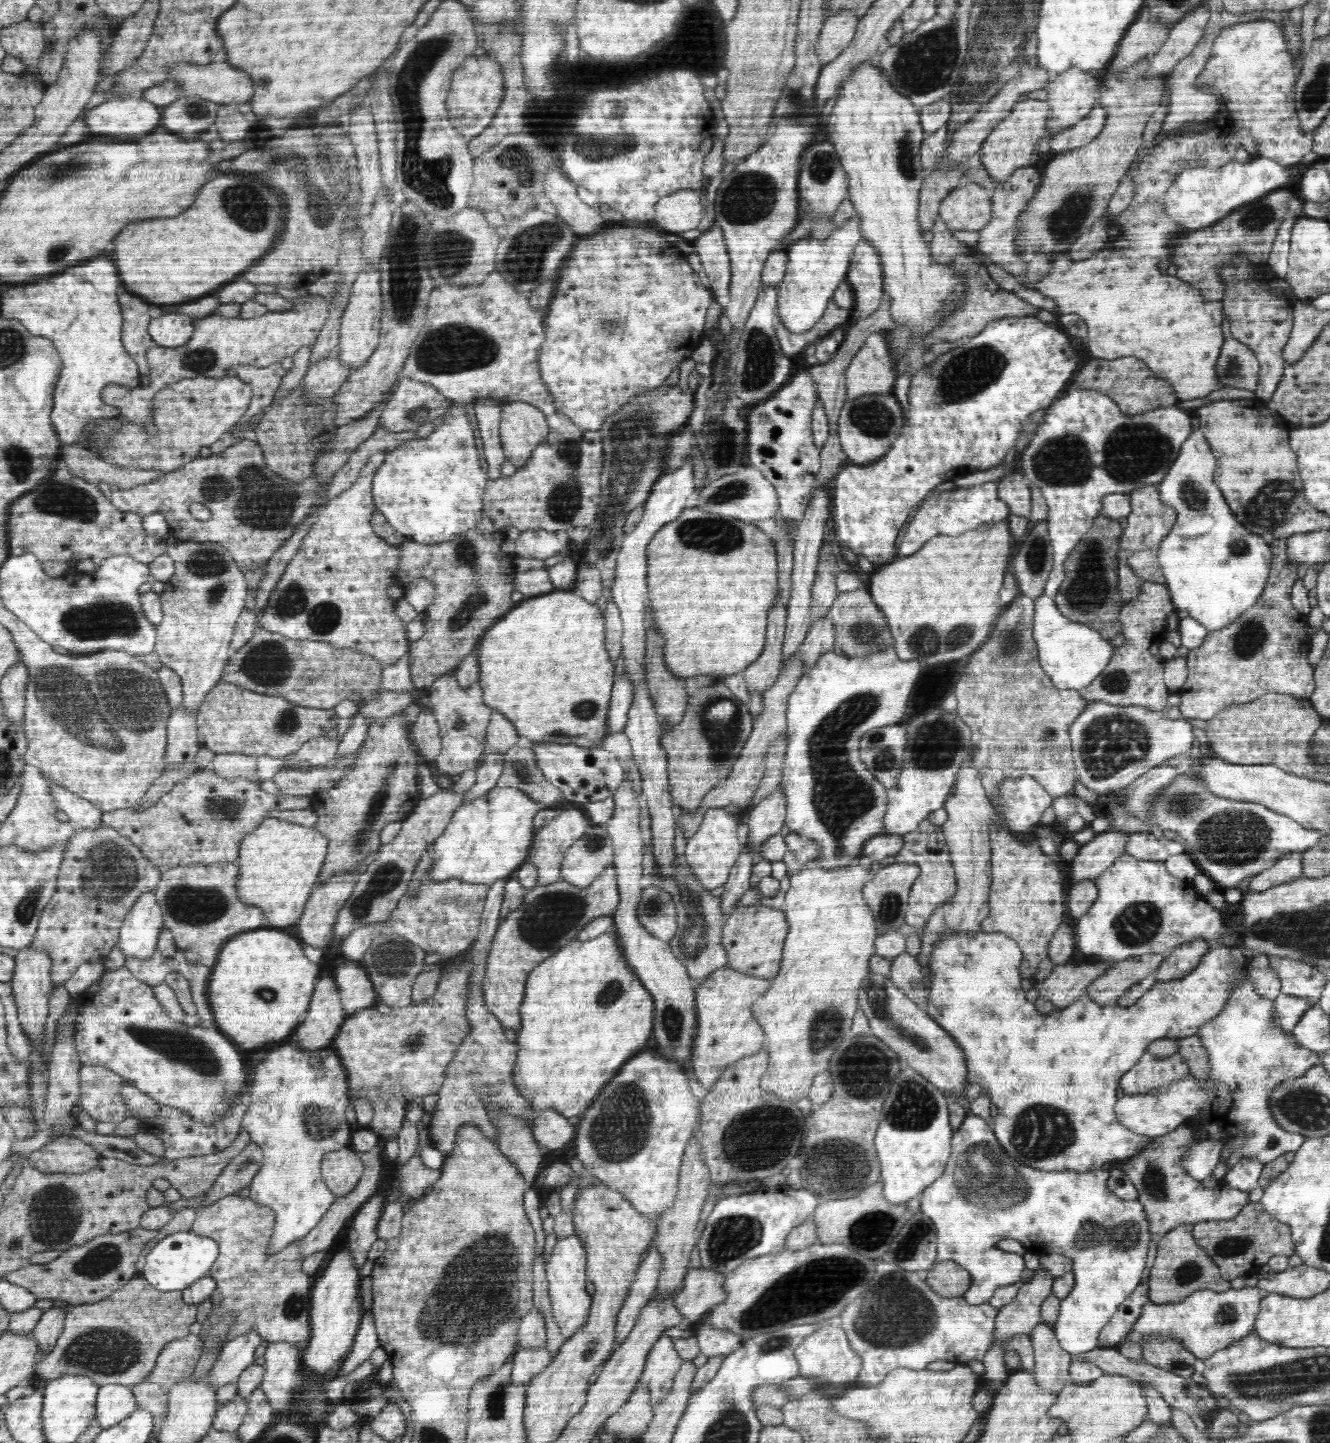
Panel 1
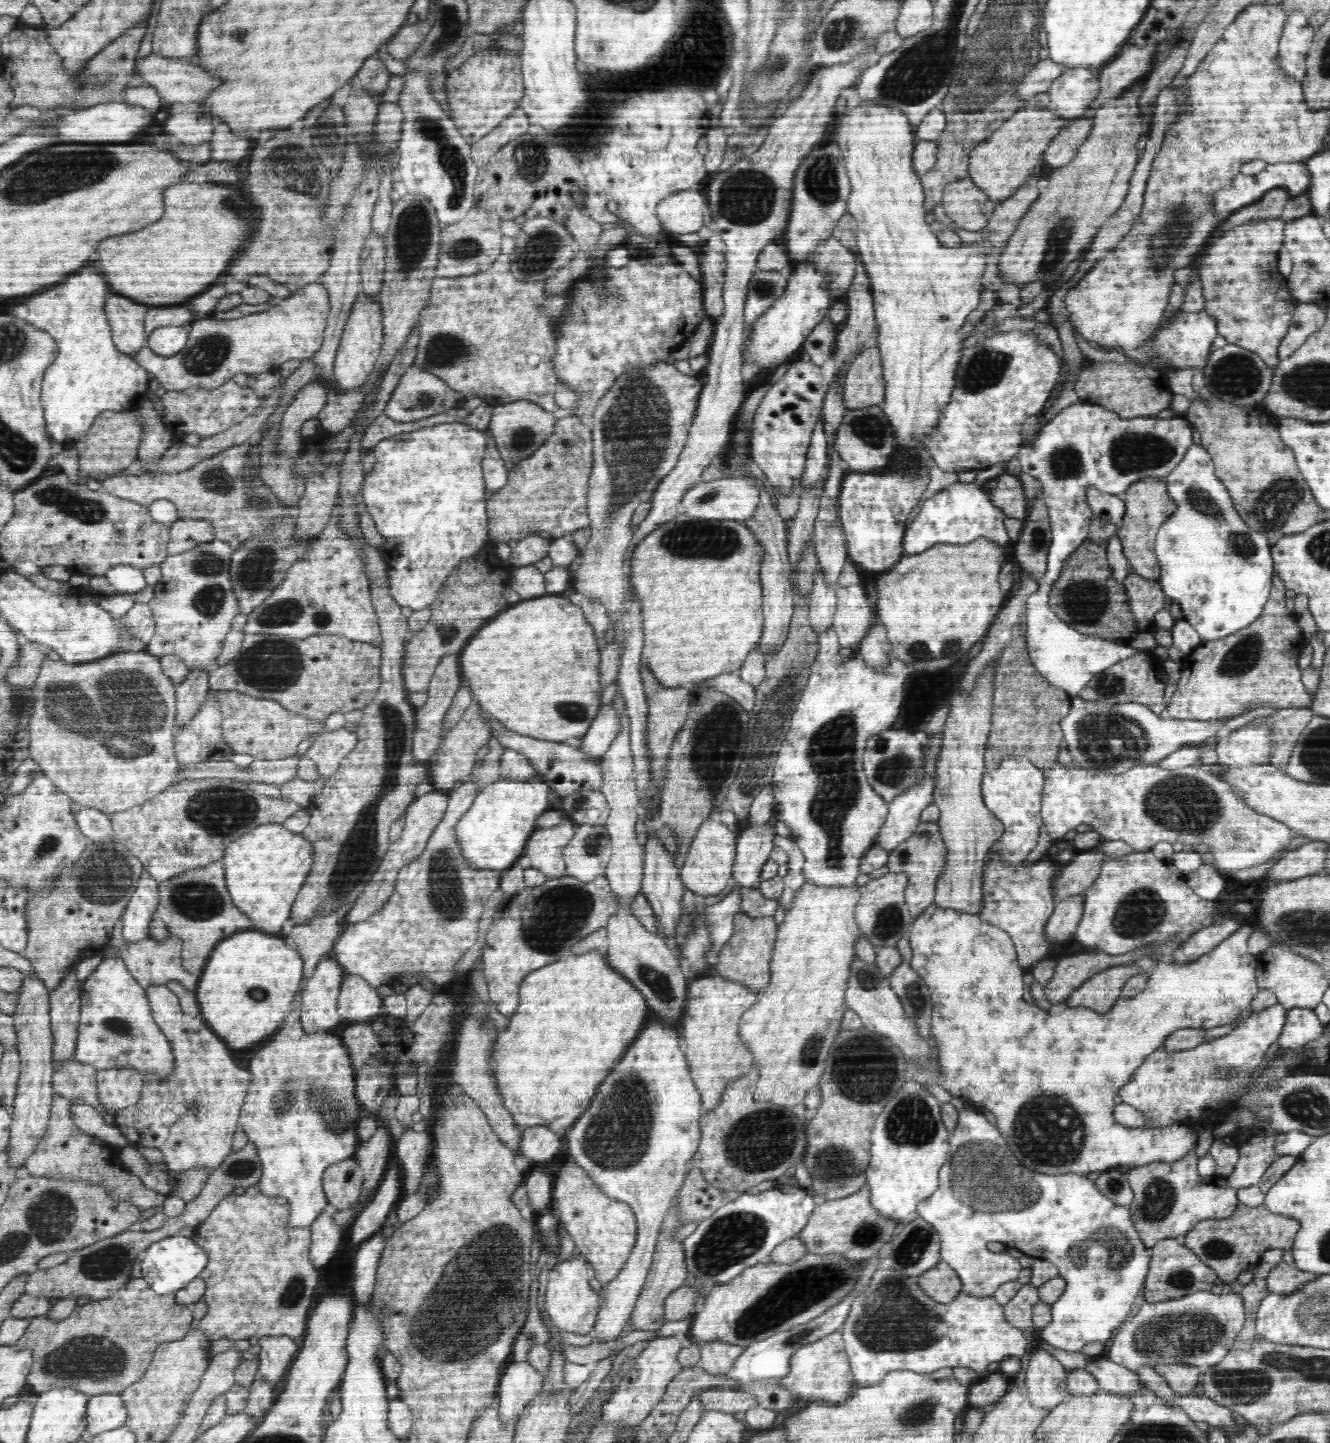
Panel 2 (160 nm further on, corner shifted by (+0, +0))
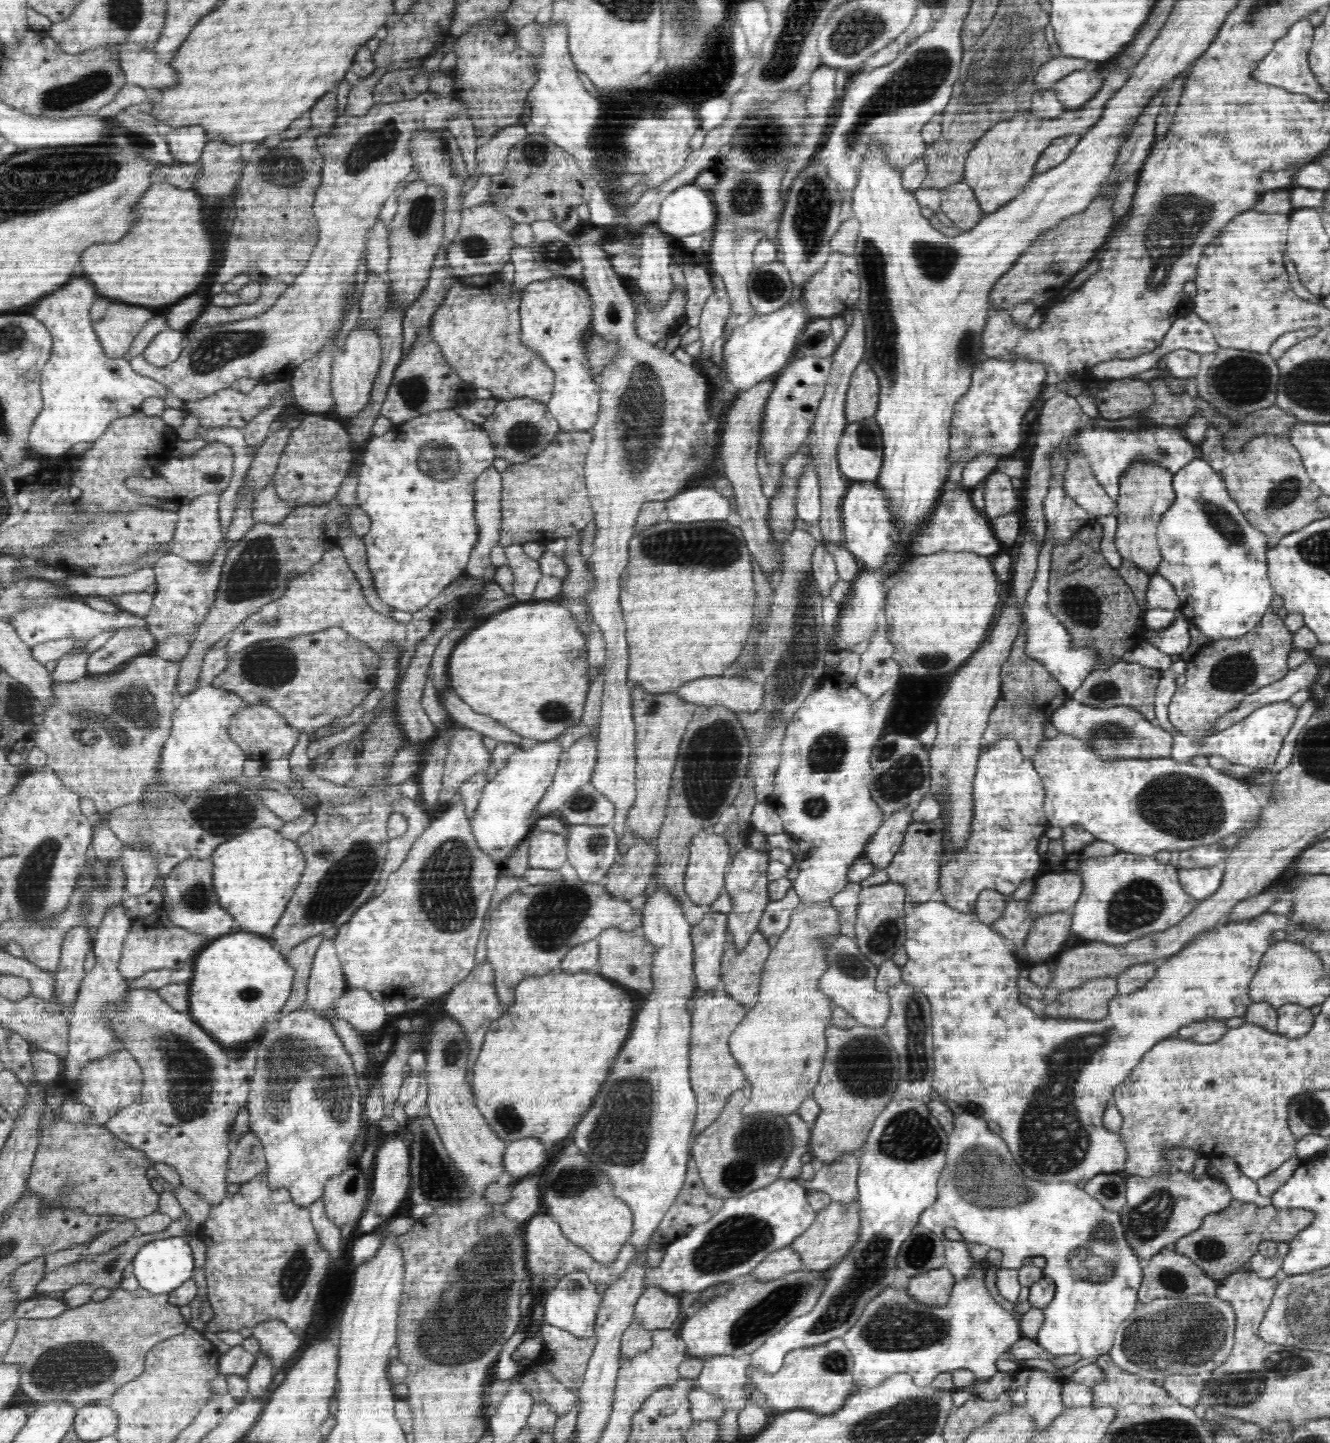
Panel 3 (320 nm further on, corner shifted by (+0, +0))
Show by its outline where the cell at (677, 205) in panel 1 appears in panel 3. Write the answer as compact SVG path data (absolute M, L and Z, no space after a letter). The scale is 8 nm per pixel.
M684 186L665 198L656 224L678 240L716 226L717 216L710 192L696 186Z

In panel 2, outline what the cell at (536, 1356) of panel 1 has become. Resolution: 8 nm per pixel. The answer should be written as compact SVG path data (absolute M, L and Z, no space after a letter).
M510 1362L505 1367L498 1386L499 1416L503 1421L519 1420L524 1406L541 1393L543 1377L526 1362Z

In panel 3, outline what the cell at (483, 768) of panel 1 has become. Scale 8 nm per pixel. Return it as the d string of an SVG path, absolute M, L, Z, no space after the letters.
M462 800L450 808L441 808L436 818L428 825L428 828L416 839L400 868L397 868L396 872L390 874L384 892L368 899L346 924L338 928L335 937L336 954L342 963L343 973L349 988L365 988L372 994L385 1000L402 999L410 1001L421 996L433 1001L441 995L448 994L451 988L462 982L475 967L474 956L476 956L476 947L479 941L478 936L480 936L480 930L483 927L484 914L490 908L490 896L495 891L495 886L503 871L503 866L495 863L490 855L486 855L484 851L480 850L476 839L472 836L472 827L470 827L468 820L467 810L464 809L464 801Z

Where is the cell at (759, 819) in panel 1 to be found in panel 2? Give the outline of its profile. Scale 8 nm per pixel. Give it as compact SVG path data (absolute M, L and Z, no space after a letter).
M766 822L760 826L749 826L737 836L736 858L732 871L733 884L744 888L760 888L762 866L770 859L773 843L774 823Z

